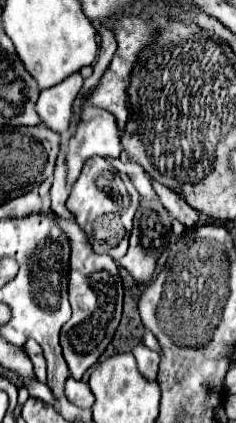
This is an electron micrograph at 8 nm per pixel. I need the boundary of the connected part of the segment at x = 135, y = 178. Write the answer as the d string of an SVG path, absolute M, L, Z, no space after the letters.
M109 160L109 162L111 162L117 170L125 172L125 174L131 178L131 182L135 184L137 192L141 194L141 198L157 200L157 194L155 194L153 186L151 186L151 180L149 180L147 172L145 172L139 164L133 164L133 162L121 162L121 160Z

